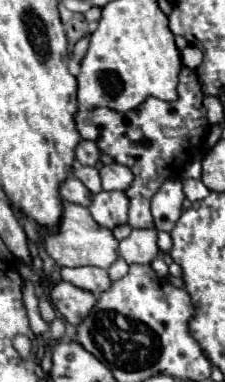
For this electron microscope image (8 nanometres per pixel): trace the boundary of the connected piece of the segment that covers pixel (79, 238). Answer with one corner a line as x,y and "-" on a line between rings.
63,200
63,214
59,220
59,228
55,230
39,230
41,242
47,250
47,254
59,264
59,266
99,266
109,268
117,260
117,240
111,234
111,230
101,228
95,224
93,216
85,206
71,204

